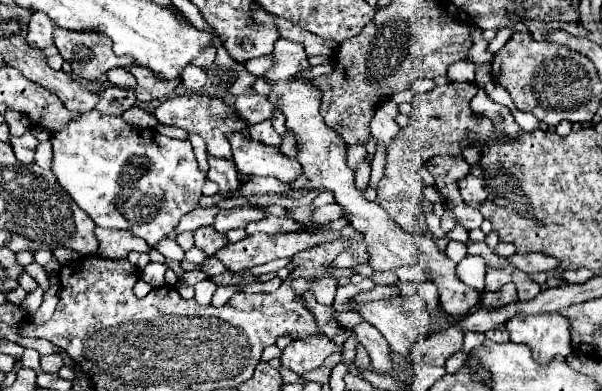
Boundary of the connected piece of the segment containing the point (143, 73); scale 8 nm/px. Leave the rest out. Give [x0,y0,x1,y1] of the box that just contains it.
[126,66,182,102]

